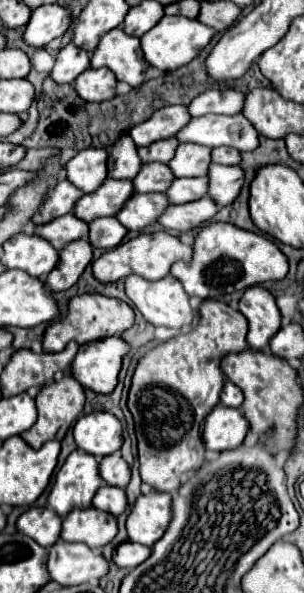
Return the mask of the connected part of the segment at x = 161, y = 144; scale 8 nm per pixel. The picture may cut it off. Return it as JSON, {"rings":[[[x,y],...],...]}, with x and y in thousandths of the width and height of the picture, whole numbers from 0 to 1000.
{"rings":[[[572,231],[566,234],[533,234],[533,238],[513,238],[507,245],[454,248],[454,261],[461,261],[467,275],[500,275],[500,272],[553,275],[572,265],[579,248],[586,248],[586,238]]]}

